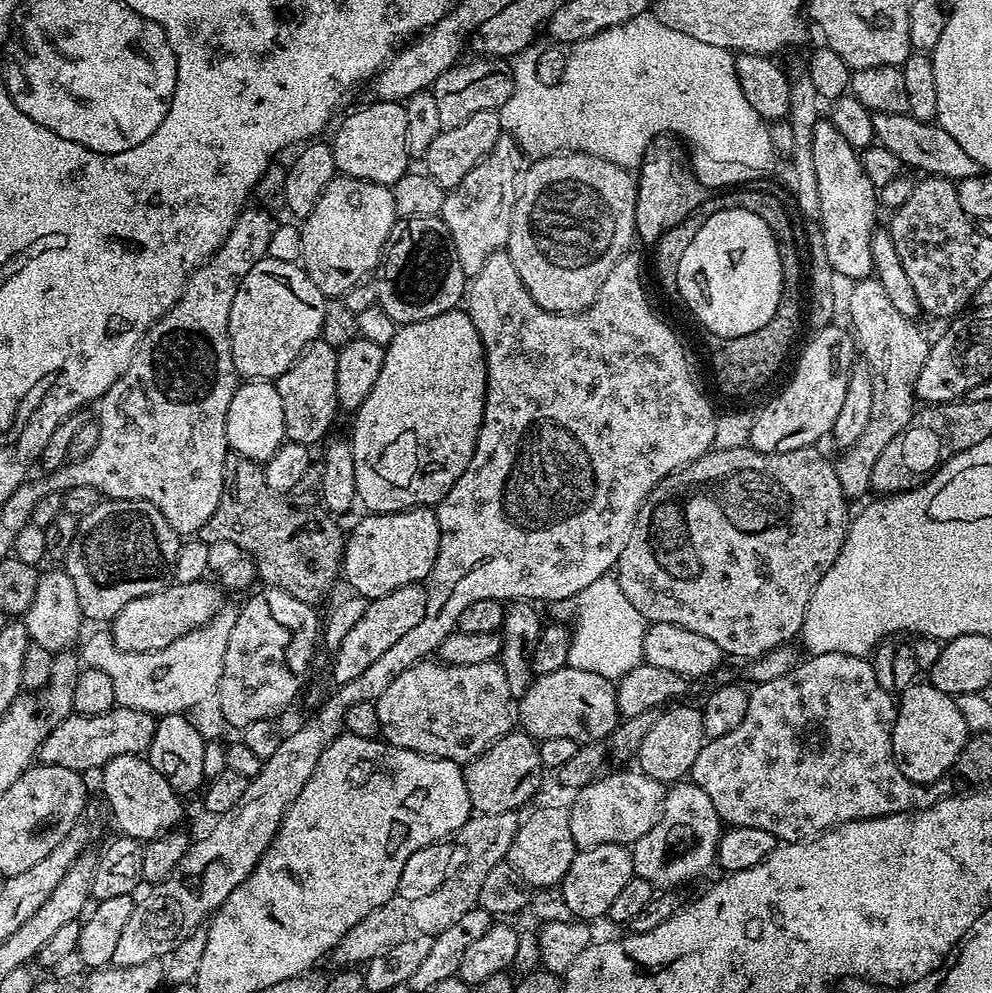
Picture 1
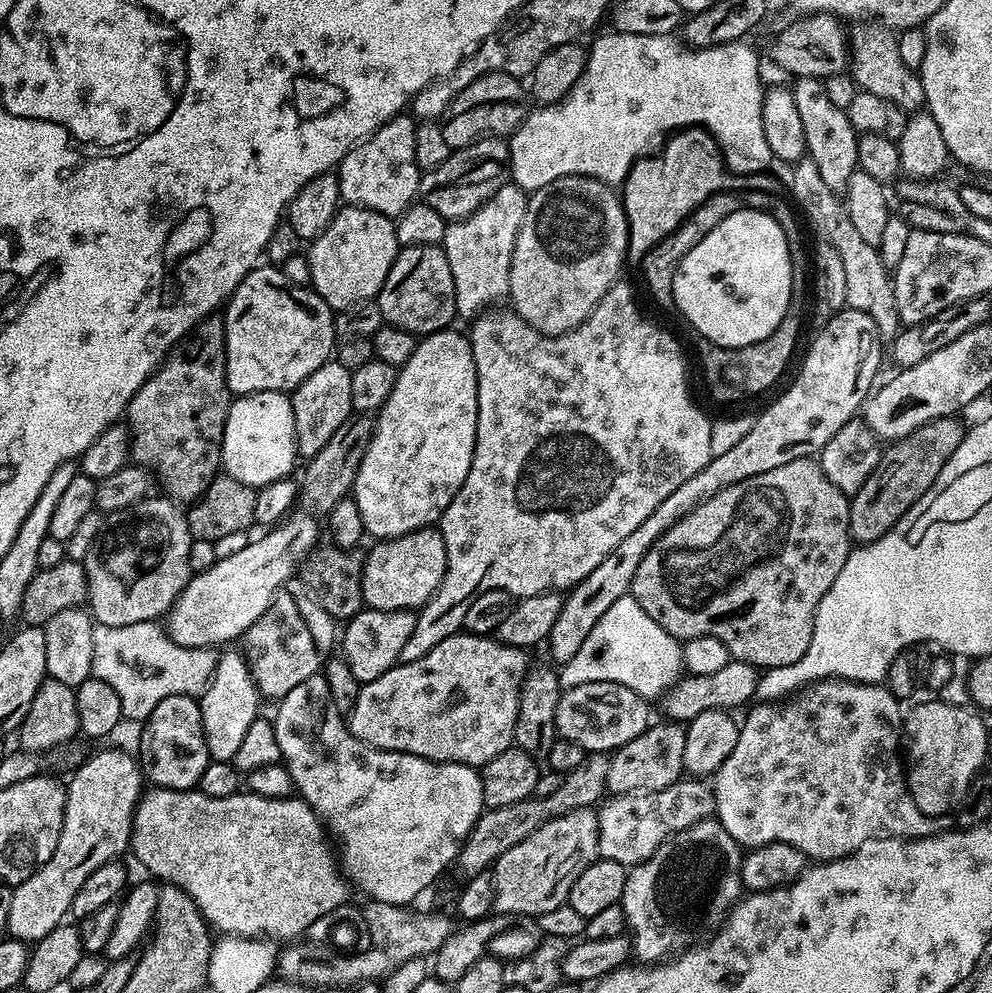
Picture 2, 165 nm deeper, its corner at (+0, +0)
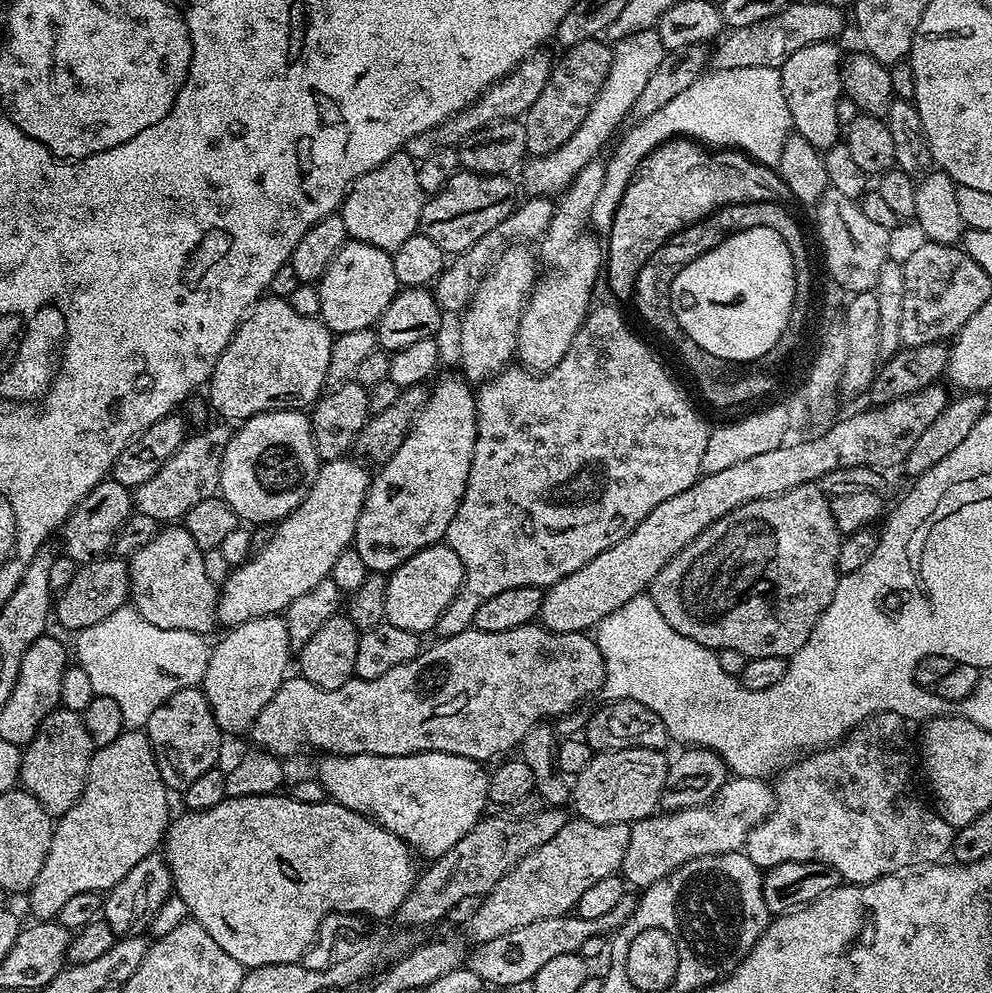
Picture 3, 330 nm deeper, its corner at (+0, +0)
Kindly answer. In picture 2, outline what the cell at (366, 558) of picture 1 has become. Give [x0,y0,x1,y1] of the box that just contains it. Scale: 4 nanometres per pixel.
[362,528,446,610]

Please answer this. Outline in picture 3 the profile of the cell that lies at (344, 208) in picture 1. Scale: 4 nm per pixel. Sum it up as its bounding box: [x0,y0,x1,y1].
[318,239,401,334]

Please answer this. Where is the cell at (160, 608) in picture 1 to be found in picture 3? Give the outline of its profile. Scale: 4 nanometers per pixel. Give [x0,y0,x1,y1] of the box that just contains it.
[216,458,370,626]

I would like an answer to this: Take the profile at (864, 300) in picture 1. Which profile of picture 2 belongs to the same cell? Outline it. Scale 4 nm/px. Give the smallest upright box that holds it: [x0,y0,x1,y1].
[791,160,902,337]

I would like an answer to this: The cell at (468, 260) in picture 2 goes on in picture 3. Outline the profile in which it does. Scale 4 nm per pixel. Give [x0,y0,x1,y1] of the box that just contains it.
[460,246,538,386]

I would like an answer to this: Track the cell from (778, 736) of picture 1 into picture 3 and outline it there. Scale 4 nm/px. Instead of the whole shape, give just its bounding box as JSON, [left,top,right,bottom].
[742,712,954,884]

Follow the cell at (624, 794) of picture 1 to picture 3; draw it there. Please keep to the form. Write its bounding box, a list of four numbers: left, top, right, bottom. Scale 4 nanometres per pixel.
[620,775,774,890]

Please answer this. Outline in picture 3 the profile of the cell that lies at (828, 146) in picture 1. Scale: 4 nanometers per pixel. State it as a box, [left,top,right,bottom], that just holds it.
[780,40,842,150]

